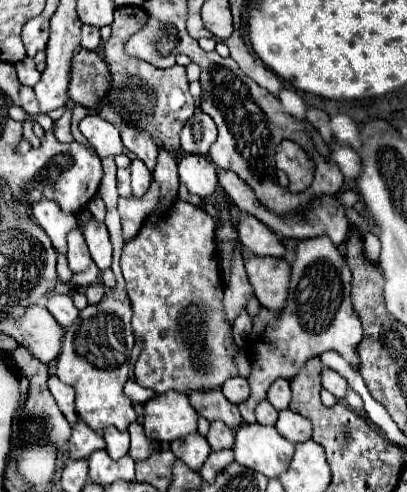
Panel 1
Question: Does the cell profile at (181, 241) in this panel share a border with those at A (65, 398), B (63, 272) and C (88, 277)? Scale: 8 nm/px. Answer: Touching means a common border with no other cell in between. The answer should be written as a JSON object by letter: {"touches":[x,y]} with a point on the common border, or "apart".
{"A":"apart","B":"apart","C":"apart"}

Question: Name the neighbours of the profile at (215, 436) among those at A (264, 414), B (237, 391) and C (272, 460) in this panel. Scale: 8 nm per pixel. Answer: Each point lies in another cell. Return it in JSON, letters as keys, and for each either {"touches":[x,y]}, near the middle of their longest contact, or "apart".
{"A":"apart","B":"apart","C":{"touches":[233,439]}}

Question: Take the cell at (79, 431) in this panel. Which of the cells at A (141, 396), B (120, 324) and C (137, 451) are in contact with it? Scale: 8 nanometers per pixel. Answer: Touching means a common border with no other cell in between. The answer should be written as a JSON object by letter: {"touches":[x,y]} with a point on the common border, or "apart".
{"A":"apart","B":{"touches":[90,426]},"C":"apart"}

